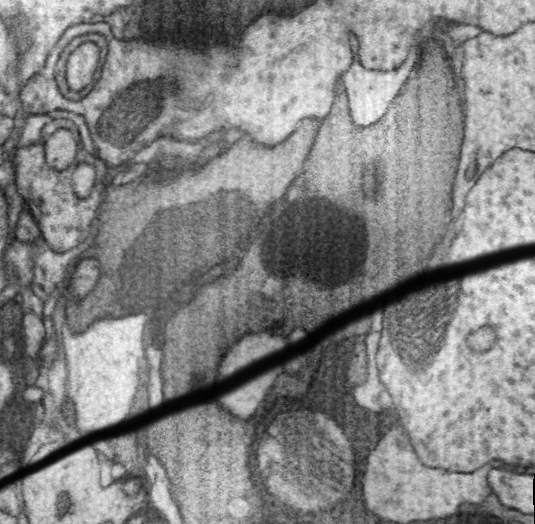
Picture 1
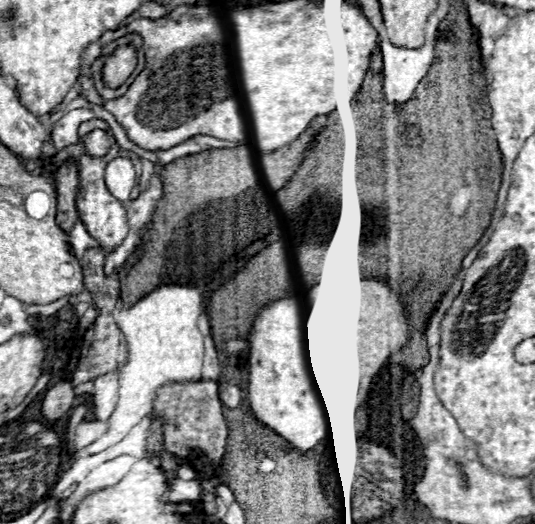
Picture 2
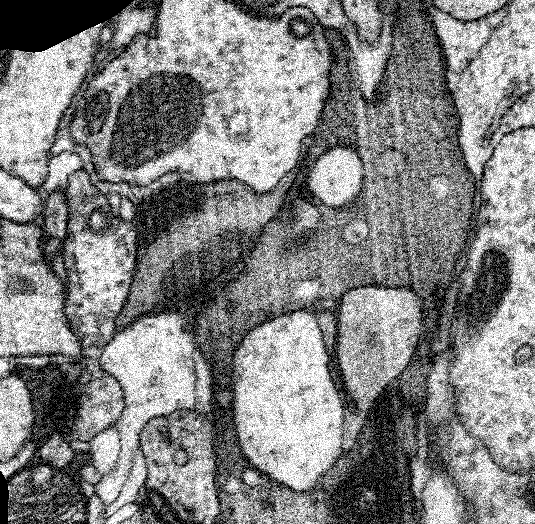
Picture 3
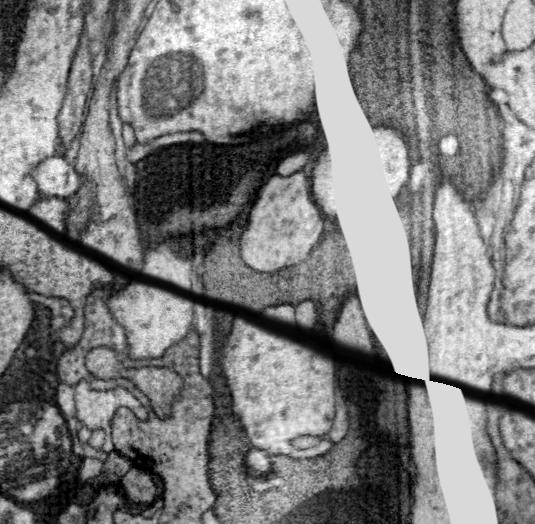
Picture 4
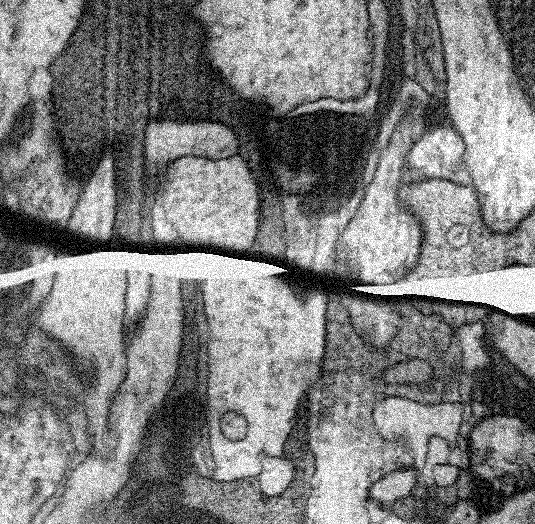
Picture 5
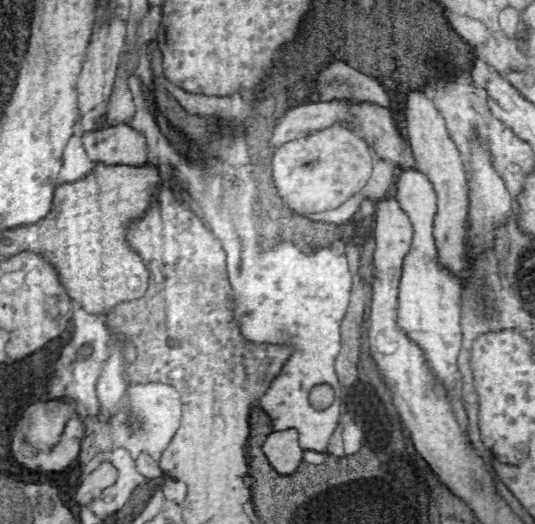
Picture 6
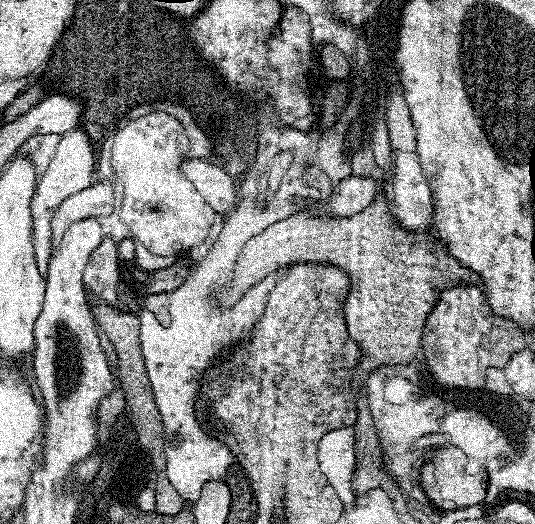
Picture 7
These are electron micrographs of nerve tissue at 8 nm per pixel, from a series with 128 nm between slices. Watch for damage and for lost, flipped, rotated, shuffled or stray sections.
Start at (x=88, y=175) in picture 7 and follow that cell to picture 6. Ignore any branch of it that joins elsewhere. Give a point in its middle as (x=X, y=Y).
(x=438, y=158)

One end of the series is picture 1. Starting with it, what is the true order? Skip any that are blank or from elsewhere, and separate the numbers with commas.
1, 2, 3, 4, 5, 6, 7

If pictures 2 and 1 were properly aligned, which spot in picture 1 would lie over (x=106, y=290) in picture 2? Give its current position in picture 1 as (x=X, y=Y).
(x=59, y=296)

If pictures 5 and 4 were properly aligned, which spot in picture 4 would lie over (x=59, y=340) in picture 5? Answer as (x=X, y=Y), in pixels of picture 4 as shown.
(x=491, y=370)

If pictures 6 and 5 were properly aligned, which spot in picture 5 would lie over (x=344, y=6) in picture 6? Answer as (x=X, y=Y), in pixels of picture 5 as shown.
(x=186, y=21)

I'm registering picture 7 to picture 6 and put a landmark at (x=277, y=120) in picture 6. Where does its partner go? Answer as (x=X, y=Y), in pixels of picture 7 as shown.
(x=214, y=172)

